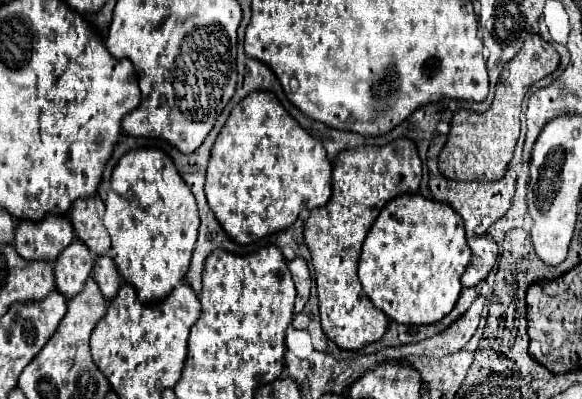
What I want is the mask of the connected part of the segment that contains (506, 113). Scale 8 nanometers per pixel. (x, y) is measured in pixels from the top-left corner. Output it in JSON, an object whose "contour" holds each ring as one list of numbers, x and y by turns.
{"contour":[[531,36,523,42,523,48,513,60,509,60,499,76,495,100,487,112,475,114,471,110,459,110,451,120,447,142,439,154,439,172,449,180,469,182,493,182,505,176,507,166,513,158,513,150,519,138,519,112,521,100,529,86,549,76,559,66,557,50,541,36]]}

